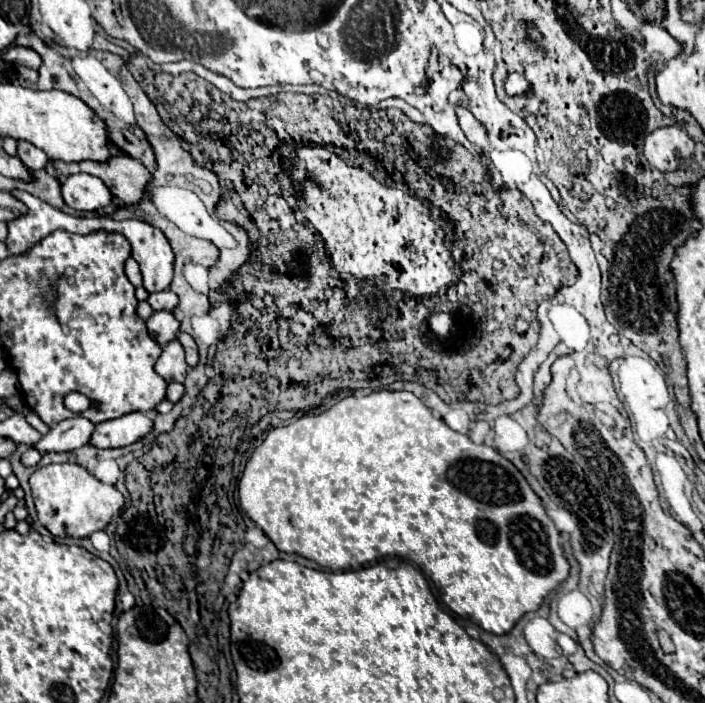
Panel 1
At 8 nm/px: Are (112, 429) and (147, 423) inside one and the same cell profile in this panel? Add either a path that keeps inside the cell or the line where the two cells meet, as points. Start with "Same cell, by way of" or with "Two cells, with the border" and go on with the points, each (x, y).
Same cell, by way of (129, 427)

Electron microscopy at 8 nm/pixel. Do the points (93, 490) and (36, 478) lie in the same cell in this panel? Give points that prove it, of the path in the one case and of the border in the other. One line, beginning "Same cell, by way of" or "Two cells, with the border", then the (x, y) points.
Same cell, by way of (62, 485)

